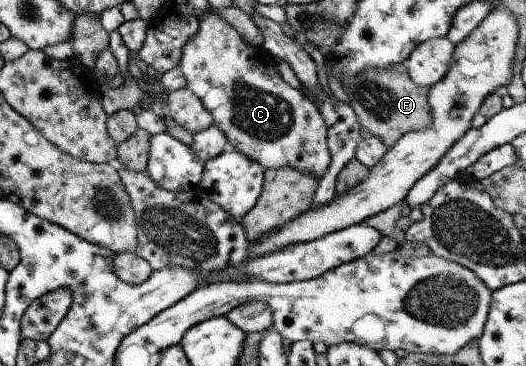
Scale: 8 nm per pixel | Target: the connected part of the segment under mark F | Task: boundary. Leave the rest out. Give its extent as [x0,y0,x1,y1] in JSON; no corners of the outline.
[342,63,433,148]

